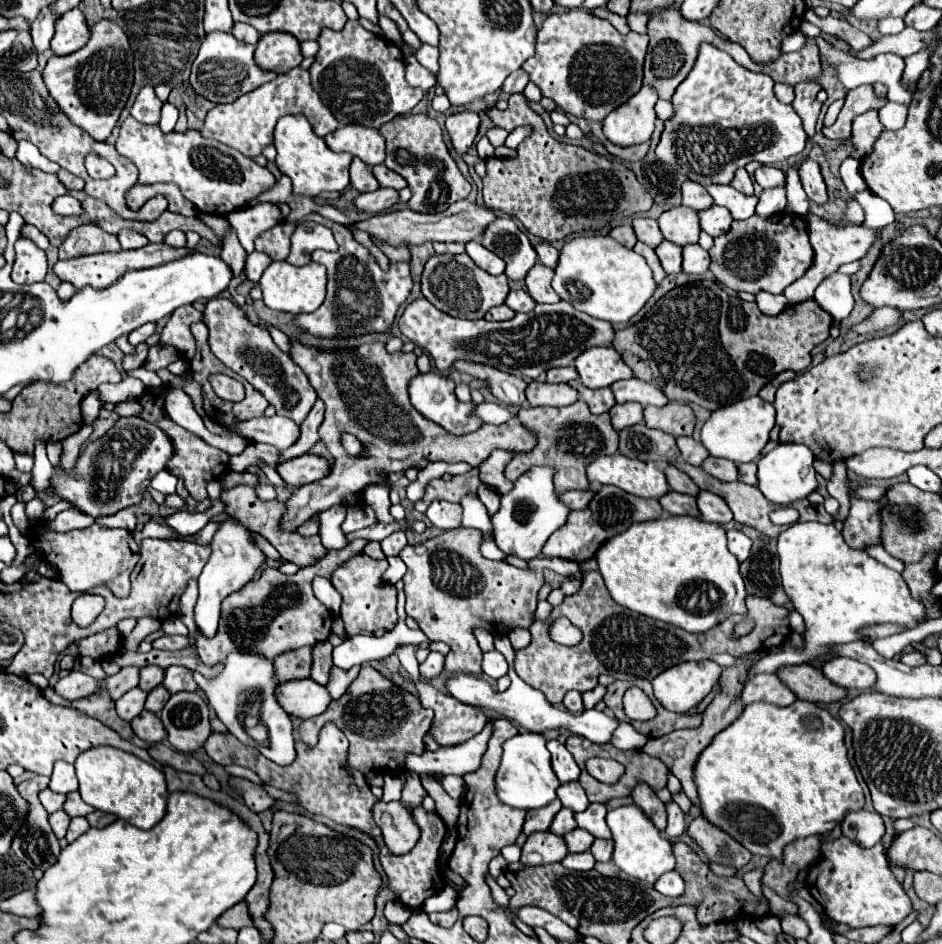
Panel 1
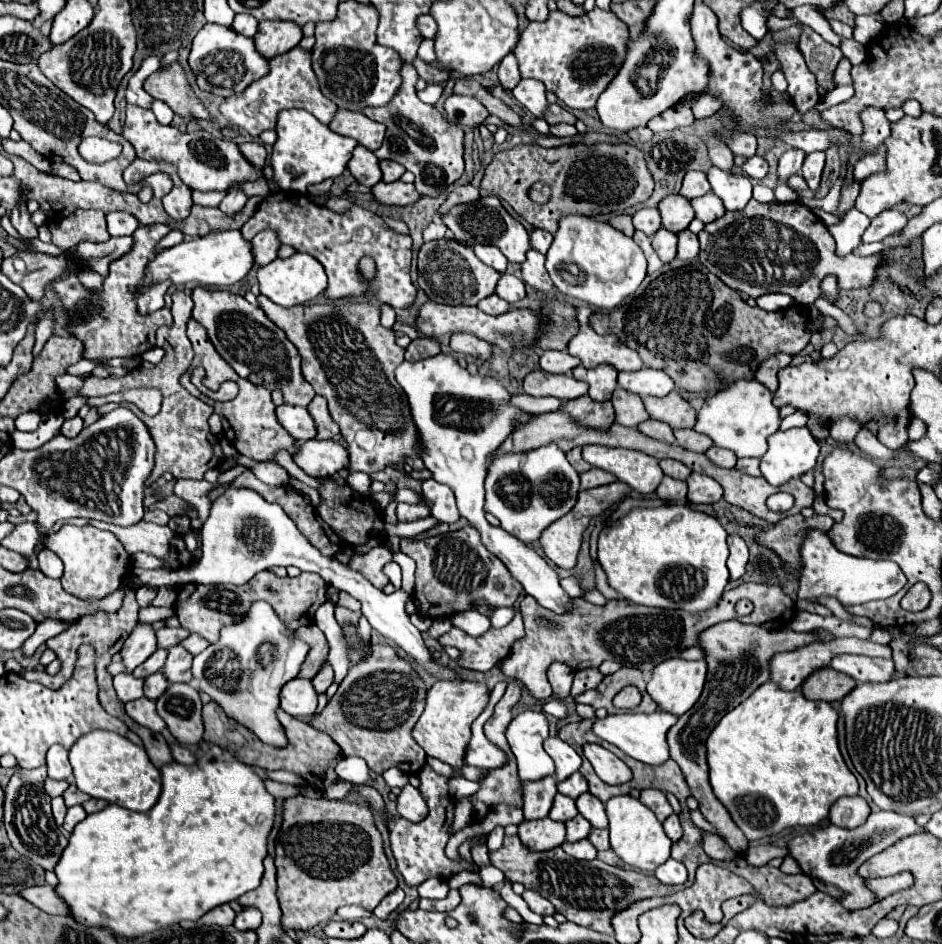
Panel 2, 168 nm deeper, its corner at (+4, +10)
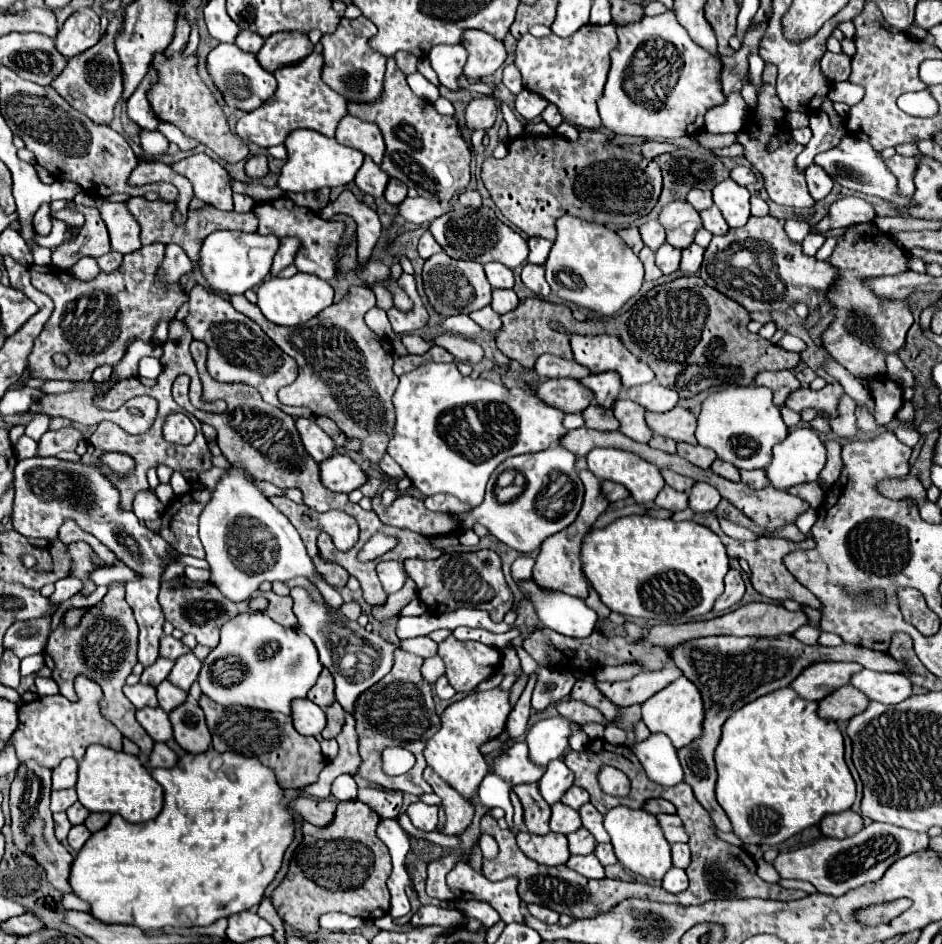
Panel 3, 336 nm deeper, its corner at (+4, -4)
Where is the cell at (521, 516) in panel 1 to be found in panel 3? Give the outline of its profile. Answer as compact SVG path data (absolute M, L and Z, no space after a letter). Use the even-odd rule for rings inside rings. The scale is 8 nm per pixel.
M553 446L533 456L513 456L513 460L505 460L489 478L485 500L473 512L455 514L455 518L459 518L465 528L481 522L503 544L529 554L537 550L545 538L561 532L577 518L583 504L583 482L575 470L575 462L575 454L563 446ZM505 470L515 470L515 482L511 494L503 494L501 498L497 494L497 476Z

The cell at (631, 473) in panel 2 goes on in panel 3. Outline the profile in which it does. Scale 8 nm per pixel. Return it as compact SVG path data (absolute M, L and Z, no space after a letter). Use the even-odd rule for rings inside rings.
M593 448L587 454L589 470L601 480L623 484L637 504L651 504L665 486L659 468L641 456L619 448Z

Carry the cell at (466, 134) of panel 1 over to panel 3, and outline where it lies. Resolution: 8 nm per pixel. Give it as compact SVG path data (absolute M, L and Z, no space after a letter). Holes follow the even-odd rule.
M481 96L481 98L471 100L465 110L467 128L489 130L499 114L499 106L501 106L501 100L495 96Z

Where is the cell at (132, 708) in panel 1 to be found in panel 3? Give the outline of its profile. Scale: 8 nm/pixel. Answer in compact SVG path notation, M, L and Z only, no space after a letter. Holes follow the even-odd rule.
M135 684L135 686L125 686L123 688L125 696L135 704L135 708L145 708L145 706L159 706L157 704L157 690L155 686L149 684Z

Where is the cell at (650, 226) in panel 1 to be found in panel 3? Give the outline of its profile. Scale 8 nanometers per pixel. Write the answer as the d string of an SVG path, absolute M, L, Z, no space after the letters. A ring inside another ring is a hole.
M657 220L645 222L639 230L641 230L641 238L645 246L649 246L653 252L657 252L661 244L665 244L665 228Z

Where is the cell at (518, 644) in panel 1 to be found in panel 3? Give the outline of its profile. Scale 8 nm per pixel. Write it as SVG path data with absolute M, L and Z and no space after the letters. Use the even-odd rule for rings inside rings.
M455 636L443 640L437 654L443 658L447 680L457 692L471 692L501 664L501 654L497 648L481 642L461 642Z

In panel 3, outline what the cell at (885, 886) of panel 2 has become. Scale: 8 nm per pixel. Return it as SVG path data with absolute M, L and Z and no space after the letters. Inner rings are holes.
M895 900L895 902L889 902L889 904L879 904L879 906L865 908L863 912L857 914L857 918L863 924L881 924L881 922L893 920L897 914L901 914L909 906L911 906L911 900Z

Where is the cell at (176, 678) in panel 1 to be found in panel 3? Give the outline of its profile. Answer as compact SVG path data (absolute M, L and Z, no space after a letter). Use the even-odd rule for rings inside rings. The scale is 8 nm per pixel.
M187 652L175 660L175 666L169 674L169 680L173 680L173 684L179 688L189 690L191 684L197 680L199 670L201 670L201 662L197 660L197 656L193 652Z

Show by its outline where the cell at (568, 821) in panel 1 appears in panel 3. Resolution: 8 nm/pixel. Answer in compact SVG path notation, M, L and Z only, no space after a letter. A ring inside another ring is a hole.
M557 802L551 806L553 814L551 814L551 830L553 832L559 832L559 834L571 834L575 830L581 828L581 818L579 818L579 812Z

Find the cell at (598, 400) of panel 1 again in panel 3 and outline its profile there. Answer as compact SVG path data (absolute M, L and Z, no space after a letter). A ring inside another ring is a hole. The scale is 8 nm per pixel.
M599 372L599 374L589 374L581 380L583 386L591 388L595 392L595 400L597 404L601 404L603 408L611 408L617 400L619 388L621 388L621 380L617 376L617 372Z

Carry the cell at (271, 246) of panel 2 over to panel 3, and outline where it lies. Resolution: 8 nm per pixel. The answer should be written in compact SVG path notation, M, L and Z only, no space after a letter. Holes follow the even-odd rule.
M281 238L281 246L279 246L279 252L275 254L271 274L277 274L277 272L281 272L283 268L291 266L293 260L295 260L295 252L297 252L299 248L301 248L301 240L297 240L297 238Z

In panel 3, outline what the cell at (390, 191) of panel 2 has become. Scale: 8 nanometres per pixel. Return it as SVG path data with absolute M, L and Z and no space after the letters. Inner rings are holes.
M405 198L403 204L399 206L399 214L413 224L429 224L433 222L437 216L449 212L451 206L445 202L437 202L437 200L427 200L427 198Z

